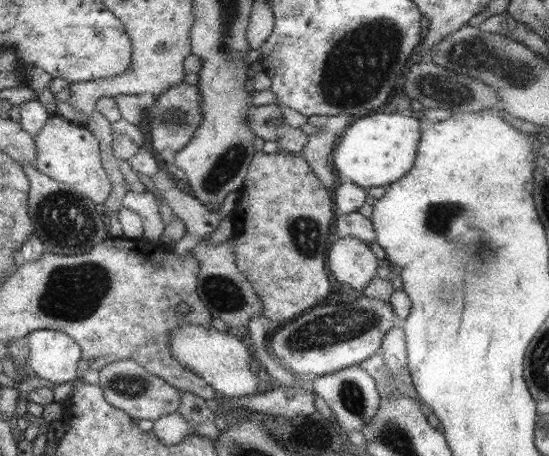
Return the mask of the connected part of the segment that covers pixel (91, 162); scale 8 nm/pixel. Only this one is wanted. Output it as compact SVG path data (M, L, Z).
M59 115L49 116L35 134L35 163L33 168L54 181L73 187L93 204L103 204L109 195L111 183L99 162L98 141L77 121Z

